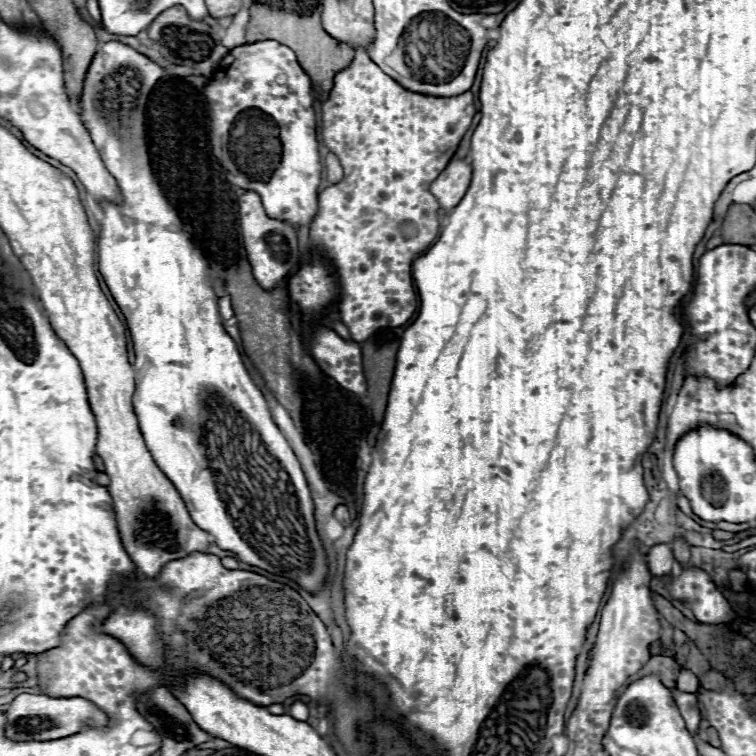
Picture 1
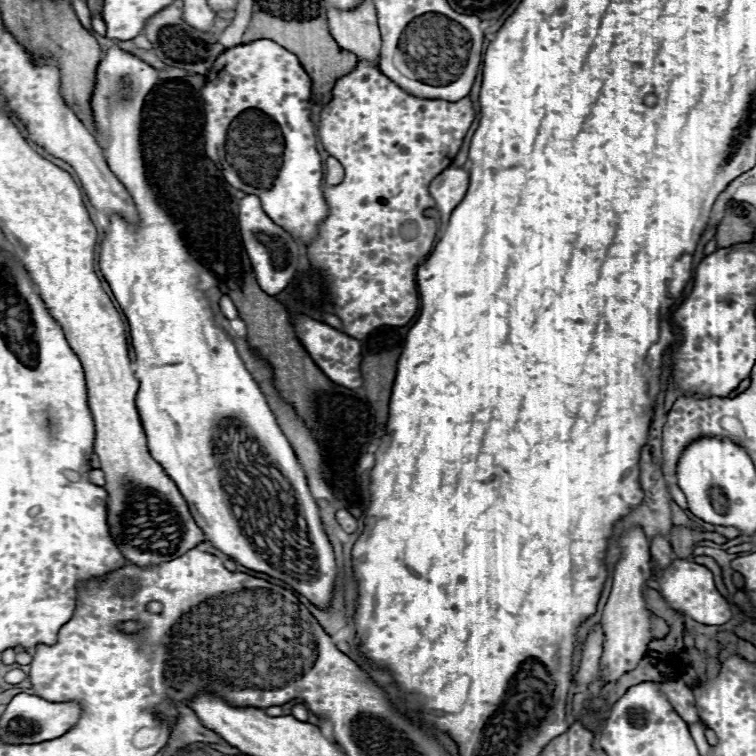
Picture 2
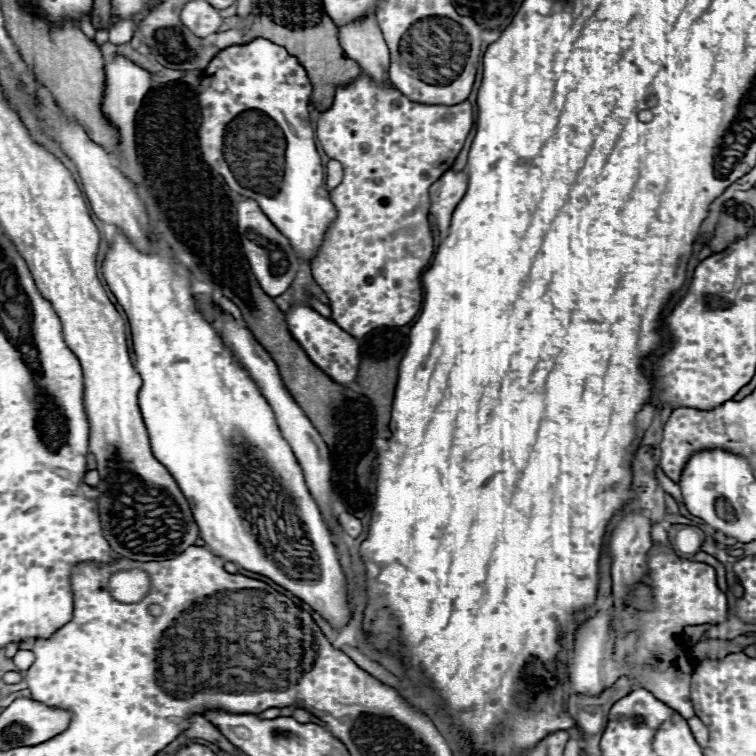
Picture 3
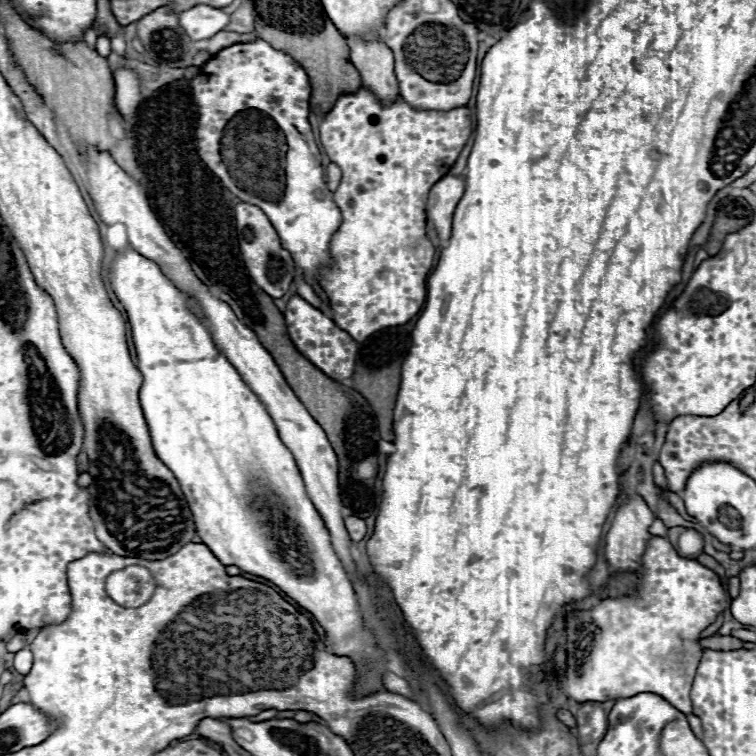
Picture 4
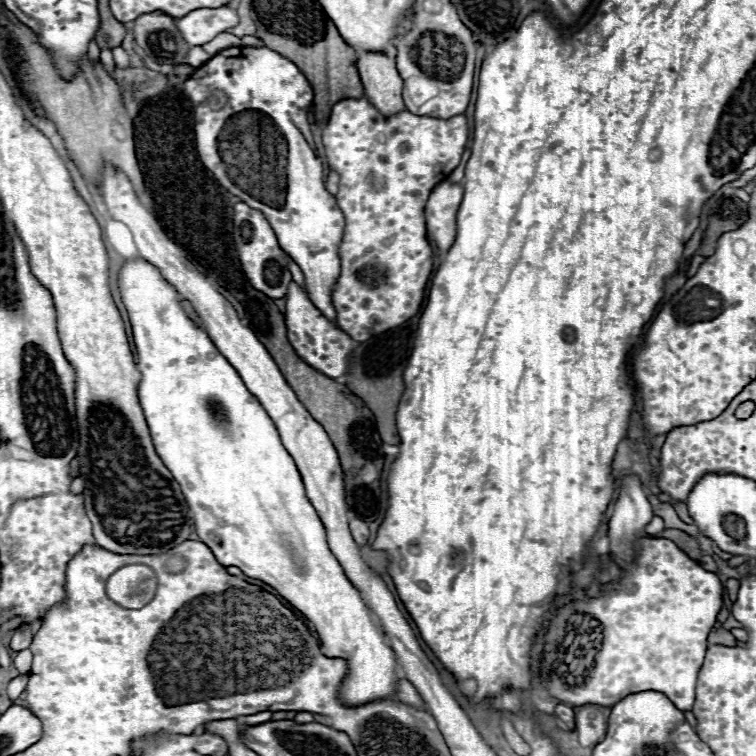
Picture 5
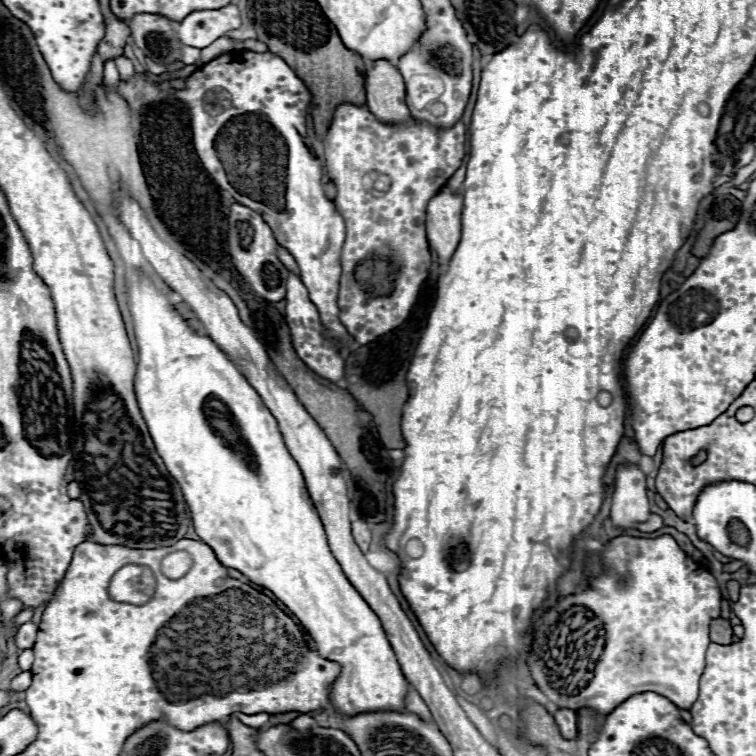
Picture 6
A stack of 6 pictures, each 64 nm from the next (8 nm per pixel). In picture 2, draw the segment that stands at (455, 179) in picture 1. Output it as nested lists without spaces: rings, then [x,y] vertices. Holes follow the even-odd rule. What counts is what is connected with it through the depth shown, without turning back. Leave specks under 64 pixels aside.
[[[448,166],[442,174],[438,174],[430,184],[430,194],[436,200],[436,210],[440,212],[440,222],[446,224],[450,212],[462,202],[468,188],[468,170],[458,166]]]

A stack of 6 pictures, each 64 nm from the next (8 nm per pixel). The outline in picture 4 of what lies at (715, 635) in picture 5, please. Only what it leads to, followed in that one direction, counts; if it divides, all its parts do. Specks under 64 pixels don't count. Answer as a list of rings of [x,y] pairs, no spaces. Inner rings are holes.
[[[710,636],[710,638],[702,638],[700,646],[704,650],[740,650],[744,648],[744,642],[732,636]]]

